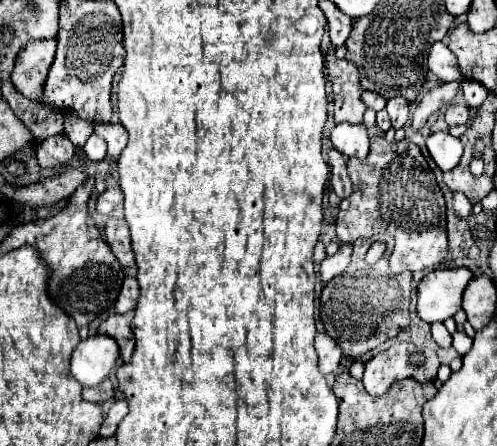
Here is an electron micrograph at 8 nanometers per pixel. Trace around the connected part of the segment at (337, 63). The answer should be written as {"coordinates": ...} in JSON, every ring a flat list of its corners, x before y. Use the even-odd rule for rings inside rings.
{"coordinates":[[330,46,324,52,324,72,328,74,332,82,332,94,334,94,334,120,350,122,350,124,362,124,364,116,364,102,362,102,362,86,358,68,352,66,346,58,336,58,336,46]]}

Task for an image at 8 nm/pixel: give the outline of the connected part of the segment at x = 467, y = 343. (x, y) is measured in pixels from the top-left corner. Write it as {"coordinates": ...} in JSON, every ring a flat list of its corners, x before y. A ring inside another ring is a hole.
{"coordinates":[[456,332,452,346,456,348,456,352,458,352,460,356,464,356,464,354,472,348,472,338,468,338,464,332]]}

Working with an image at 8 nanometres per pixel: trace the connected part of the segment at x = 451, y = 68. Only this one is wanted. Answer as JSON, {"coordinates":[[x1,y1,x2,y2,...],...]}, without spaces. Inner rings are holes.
{"coordinates":[[436,42,430,48,430,54,428,54,428,70,434,72,442,82,462,80,460,78,460,70,456,66,456,56,442,42]]}

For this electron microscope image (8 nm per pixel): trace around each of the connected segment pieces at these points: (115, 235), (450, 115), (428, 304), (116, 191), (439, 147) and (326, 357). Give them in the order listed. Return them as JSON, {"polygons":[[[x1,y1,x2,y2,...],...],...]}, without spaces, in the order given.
{"polygons":[[[108,218,108,222,104,224,104,236,116,260,122,266,132,266,134,258,132,258,132,248,128,238,128,224,124,222,124,218]],[[452,104,446,110,446,122,448,126,456,126,456,124,466,124,470,118,470,110,464,104]],[[438,268,424,276,418,284,418,318,428,324,452,318,462,308,462,292,472,276,468,268]],[[114,186,114,188,108,188,104,190,98,200,96,200,96,212,98,214,110,214,118,204,122,204,122,194,120,194,120,188]],[[434,132,426,138,426,146,428,146,432,160,438,164,442,172,448,172,454,166,458,166,460,156,462,156,462,142,454,138,452,134]],[[322,332,322,334,316,334,314,346,316,346,316,352,320,356,320,372,324,376,336,372,340,366,340,360,342,360,342,350,336,344,336,340]]]}

